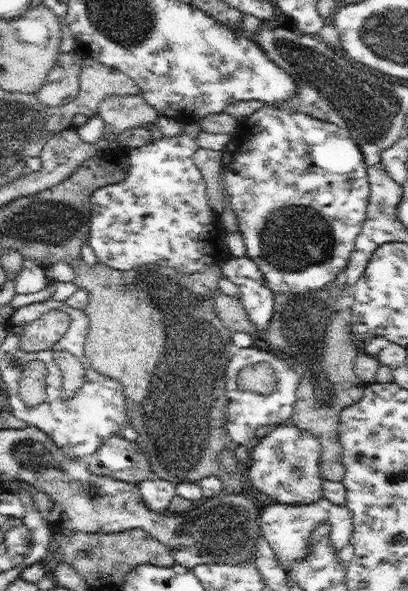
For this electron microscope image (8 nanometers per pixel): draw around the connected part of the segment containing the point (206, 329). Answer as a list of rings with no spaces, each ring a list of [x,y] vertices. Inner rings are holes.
[[[82,258],[75,259],[71,262],[71,267],[74,269],[75,279],[74,283],[76,287],[85,289],[89,293],[89,304],[83,309],[89,319],[89,332],[84,344],[85,357],[91,363],[91,366],[102,375],[111,377],[122,384],[124,388],[124,396],[126,396],[126,410],[128,411],[128,423],[130,427],[134,428],[138,432],[138,438],[135,441],[137,446],[144,452],[149,458],[152,475],[164,480],[166,483],[170,483],[173,487],[177,484],[184,482],[199,482],[203,477],[209,475],[217,475],[221,477],[223,481],[224,492],[228,494],[242,493],[244,491],[244,477],[249,475],[248,467],[250,467],[251,457],[251,444],[248,445],[236,445],[237,443],[226,433],[226,404],[228,404],[228,397],[226,397],[226,372],[227,363],[230,360],[230,354],[232,350],[231,336],[232,332],[219,318],[215,307],[215,299],[213,291],[219,289],[218,279],[223,277],[223,269],[221,265],[213,267],[211,272],[205,274],[200,273],[186,273],[180,274],[177,269],[168,267],[167,265],[153,265],[146,263],[141,267],[129,269],[128,271],[122,271],[120,269],[112,269],[102,263],[97,263],[96,266],[89,267]],[[222,451],[232,451],[236,461],[238,461],[239,471],[226,471],[224,466],[220,464],[220,455]]]

